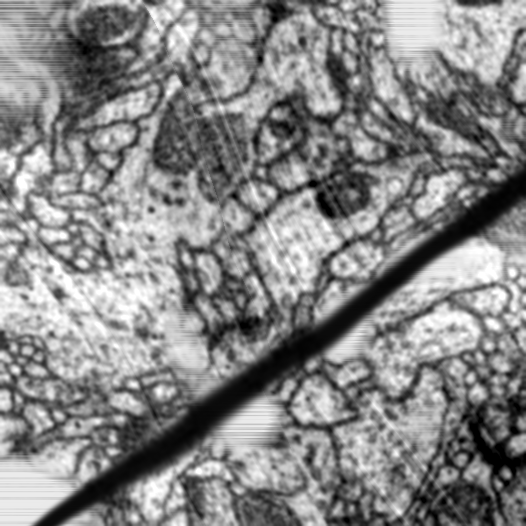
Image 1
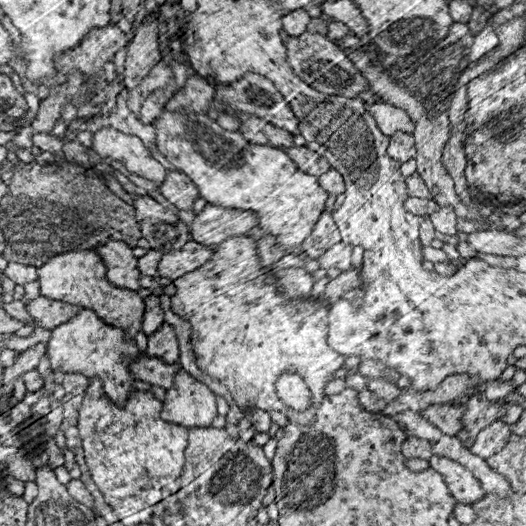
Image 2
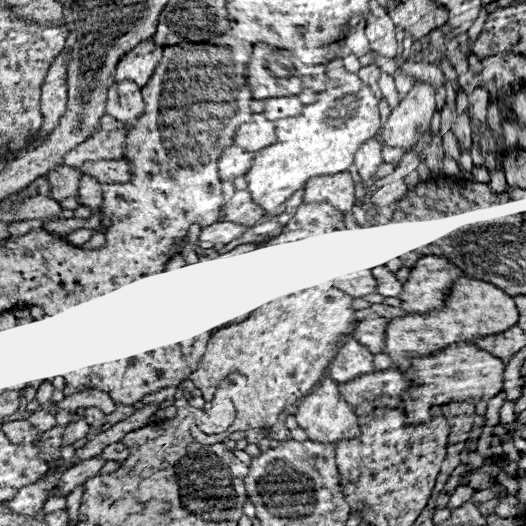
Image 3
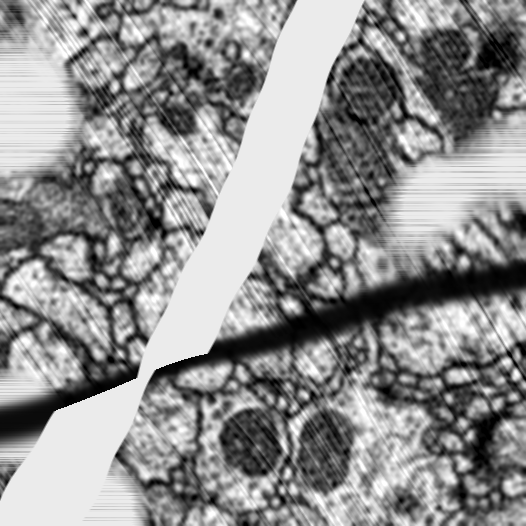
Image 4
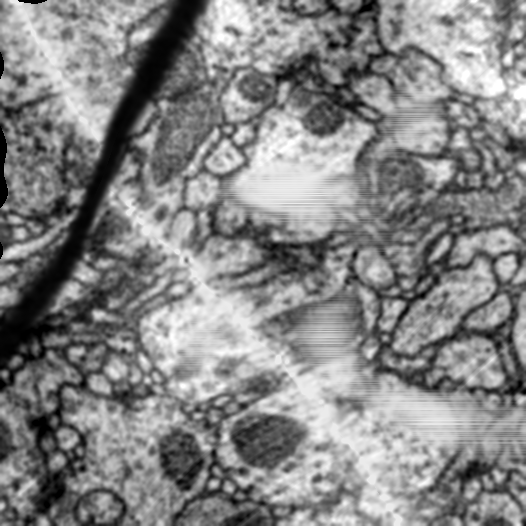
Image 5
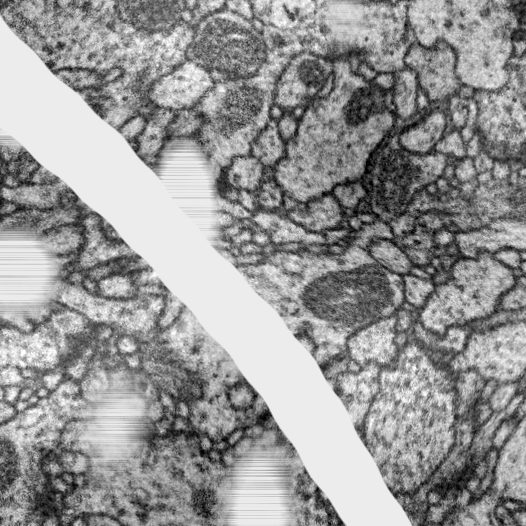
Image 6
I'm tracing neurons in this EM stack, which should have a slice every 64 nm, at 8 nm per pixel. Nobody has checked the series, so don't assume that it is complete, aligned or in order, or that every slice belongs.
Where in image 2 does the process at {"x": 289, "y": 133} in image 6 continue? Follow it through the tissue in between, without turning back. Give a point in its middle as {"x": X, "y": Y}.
{"x": 259, "y": 131}

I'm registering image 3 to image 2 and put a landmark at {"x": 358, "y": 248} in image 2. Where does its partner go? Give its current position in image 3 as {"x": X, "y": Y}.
{"x": 192, "y": 226}

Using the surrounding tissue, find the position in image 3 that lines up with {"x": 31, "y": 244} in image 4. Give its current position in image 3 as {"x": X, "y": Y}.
{"x": 481, "y": 266}

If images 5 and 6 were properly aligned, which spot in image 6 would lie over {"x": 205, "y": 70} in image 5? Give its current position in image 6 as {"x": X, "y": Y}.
{"x": 262, "y": 51}

